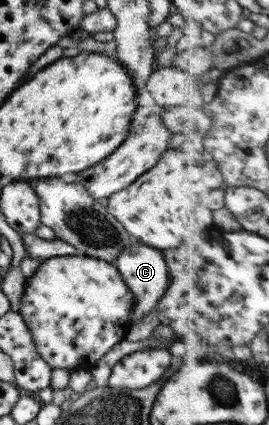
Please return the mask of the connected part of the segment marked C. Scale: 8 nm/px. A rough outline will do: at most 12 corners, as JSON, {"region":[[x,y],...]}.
{"region":[[124,248],[118,272],[135,298],[132,323],[156,309],[170,284],[162,252]]}

